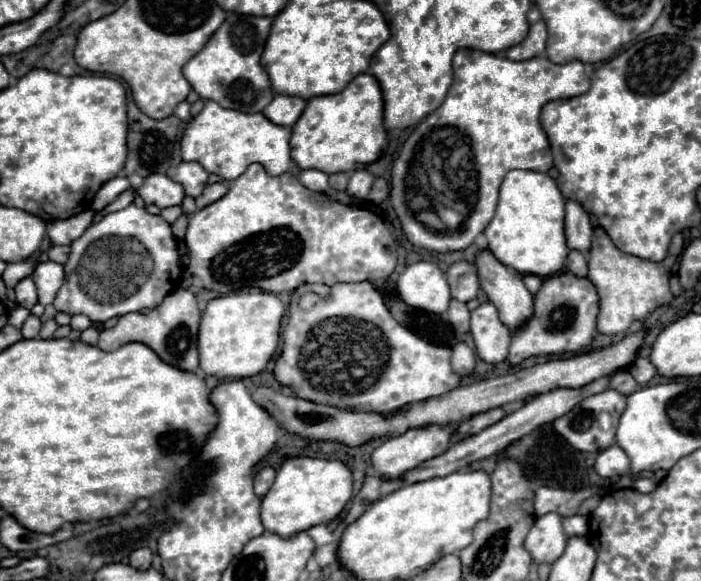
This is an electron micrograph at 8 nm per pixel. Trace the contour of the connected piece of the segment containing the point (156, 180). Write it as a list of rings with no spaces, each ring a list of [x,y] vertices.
[[[152,173],[144,179],[144,185],[136,191],[146,205],[156,205],[160,209],[180,205],[184,199],[184,189],[180,183],[172,181],[168,175]]]

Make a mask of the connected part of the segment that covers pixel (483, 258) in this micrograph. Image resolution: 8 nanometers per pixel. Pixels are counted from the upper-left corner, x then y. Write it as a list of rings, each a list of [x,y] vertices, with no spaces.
[[[488,249],[476,255],[476,271],[480,287],[496,305],[500,321],[510,329],[524,323],[532,315],[532,293],[522,283],[520,273],[500,263]]]

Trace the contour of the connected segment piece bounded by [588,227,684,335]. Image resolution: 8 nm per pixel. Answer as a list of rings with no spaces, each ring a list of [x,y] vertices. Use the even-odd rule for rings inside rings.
[[[602,227],[594,229],[592,247],[590,247],[590,259],[588,259],[588,279],[596,285],[600,295],[600,315],[598,315],[598,331],[604,335],[620,335],[626,333],[628,327],[634,321],[646,319],[654,309],[668,305],[674,295],[670,293],[668,281],[672,273],[672,265],[680,257],[684,249],[684,239],[678,233],[668,249],[668,255],[664,261],[644,261],[640,257],[632,257],[628,253],[622,253],[616,249],[616,245],[610,241],[606,231]]]

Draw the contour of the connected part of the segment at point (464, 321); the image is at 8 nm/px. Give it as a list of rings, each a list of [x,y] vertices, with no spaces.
[[[452,299],[450,307],[446,311],[446,317],[448,317],[448,321],[452,323],[452,327],[454,327],[454,331],[458,335],[462,335],[462,333],[466,333],[470,329],[470,311],[468,311],[466,303]]]

